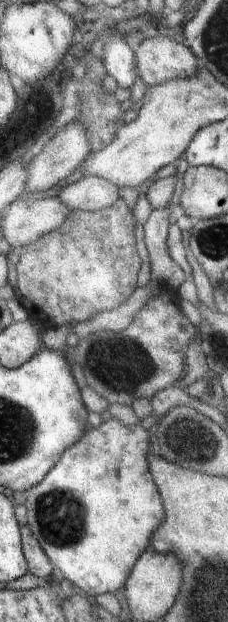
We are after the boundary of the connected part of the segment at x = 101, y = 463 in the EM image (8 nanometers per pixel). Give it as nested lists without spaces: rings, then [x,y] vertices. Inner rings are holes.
[[[110,419],[110,421],[103,421],[100,426],[93,426],[91,431],[85,431],[82,439],[75,443],[72,447],[69,447],[60,456],[60,459],[51,467],[50,471],[47,471],[46,477],[31,487],[23,495],[26,498],[26,509],[28,527],[32,532],[32,535],[36,538],[36,541],[40,544],[40,547],[44,550],[44,553],[48,556],[48,559],[53,563],[54,568],[60,569],[62,575],[76,590],[82,591],[88,597],[96,597],[100,594],[116,593],[125,581],[128,579],[136,560],[142,555],[142,552],[149,548],[149,541],[152,537],[154,530],[157,530],[158,526],[161,526],[163,519],[165,518],[164,504],[158,491],[157,485],[154,483],[147,455],[150,453],[150,442],[148,440],[148,430],[142,426],[140,421],[134,425],[122,425],[117,419]]]

